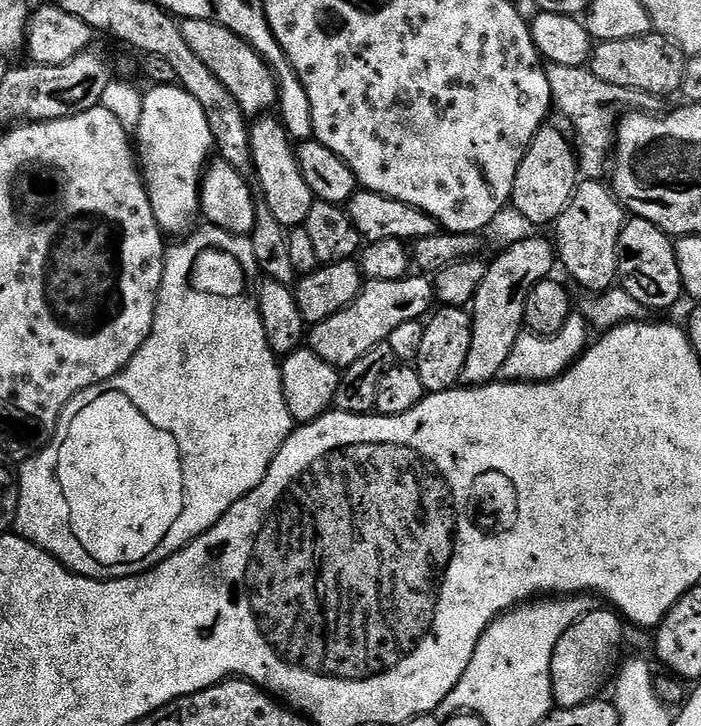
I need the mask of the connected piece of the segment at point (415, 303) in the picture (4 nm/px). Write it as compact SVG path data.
M409 274L401 280L373 280L350 306L326 318L326 322L311 325L306 344L318 358L322 358L322 362L330 362L330 366L343 370L374 350L374 346L385 343L402 322L427 317L433 307L431 304L434 304L434 284L427 275Z

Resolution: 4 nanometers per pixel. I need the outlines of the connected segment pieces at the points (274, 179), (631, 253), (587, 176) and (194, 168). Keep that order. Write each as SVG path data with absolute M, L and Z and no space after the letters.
M265 114L251 121L250 150L256 167L254 180L255 183L260 183L259 195L266 202L270 214L274 214L274 218L278 218L278 222L286 230L303 226L306 214L310 214L314 197L310 186L306 186L306 178L302 178L293 141L275 115Z
M639 218L625 219L624 229L618 238L618 284L645 310L674 307L685 291L673 237L654 226L654 222Z
M548 64L547 69L555 111L560 111L572 127L579 175L585 180L603 181L614 156L616 129L622 117L633 110L659 113L661 97L635 92L633 88L610 86L610 82L602 82L602 78L598 78L588 66L579 68Z
M149 87L144 92L142 118L134 133L134 148L144 177L144 189L150 198L150 210L154 210L160 231L169 237L176 236L172 238L191 233L200 212L200 181L214 152L210 122L206 122L202 106L190 98L185 88Z

